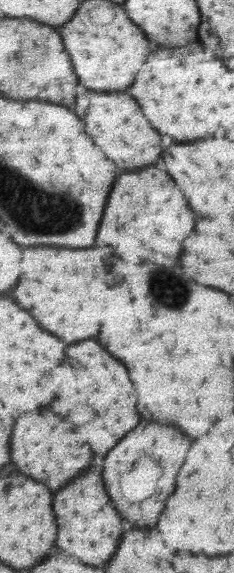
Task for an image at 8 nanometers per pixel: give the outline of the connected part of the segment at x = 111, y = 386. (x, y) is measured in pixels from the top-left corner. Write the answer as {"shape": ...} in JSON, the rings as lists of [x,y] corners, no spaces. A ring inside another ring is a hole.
{"shape":[[[84,340],[66,346],[68,346],[64,350],[66,361],[62,360],[62,364],[56,366],[56,374],[48,382],[56,386],[54,391],[66,391],[66,398],[56,396],[52,408],[56,410],[56,414],[68,416],[76,406],[90,406],[90,410],[94,412],[94,420],[88,422],[86,426],[80,426],[78,430],[82,432],[84,440],[92,446],[92,450],[96,450],[96,454],[106,456],[132,428],[140,424],[134,382],[130,380],[128,368],[124,368],[124,364],[116,360],[108,350],[104,350],[98,342]]]}

